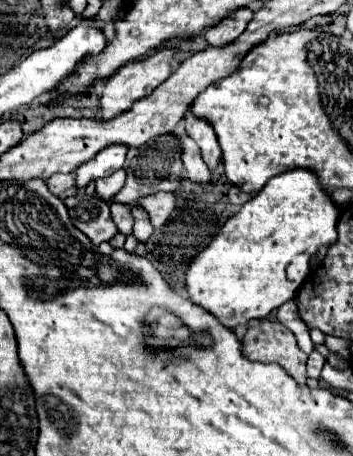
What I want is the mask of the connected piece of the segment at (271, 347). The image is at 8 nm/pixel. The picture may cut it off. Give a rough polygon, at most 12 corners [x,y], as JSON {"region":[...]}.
{"region":[[279,321],[249,327],[249,361],[279,363],[305,385],[307,355]]}

